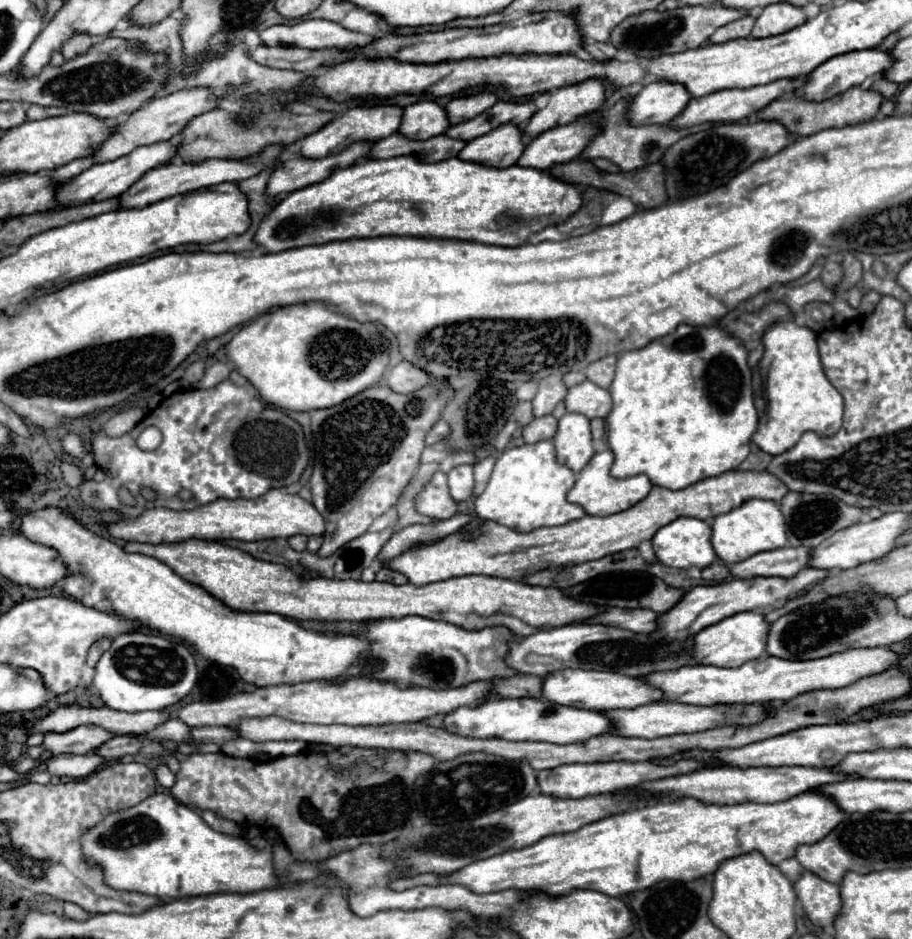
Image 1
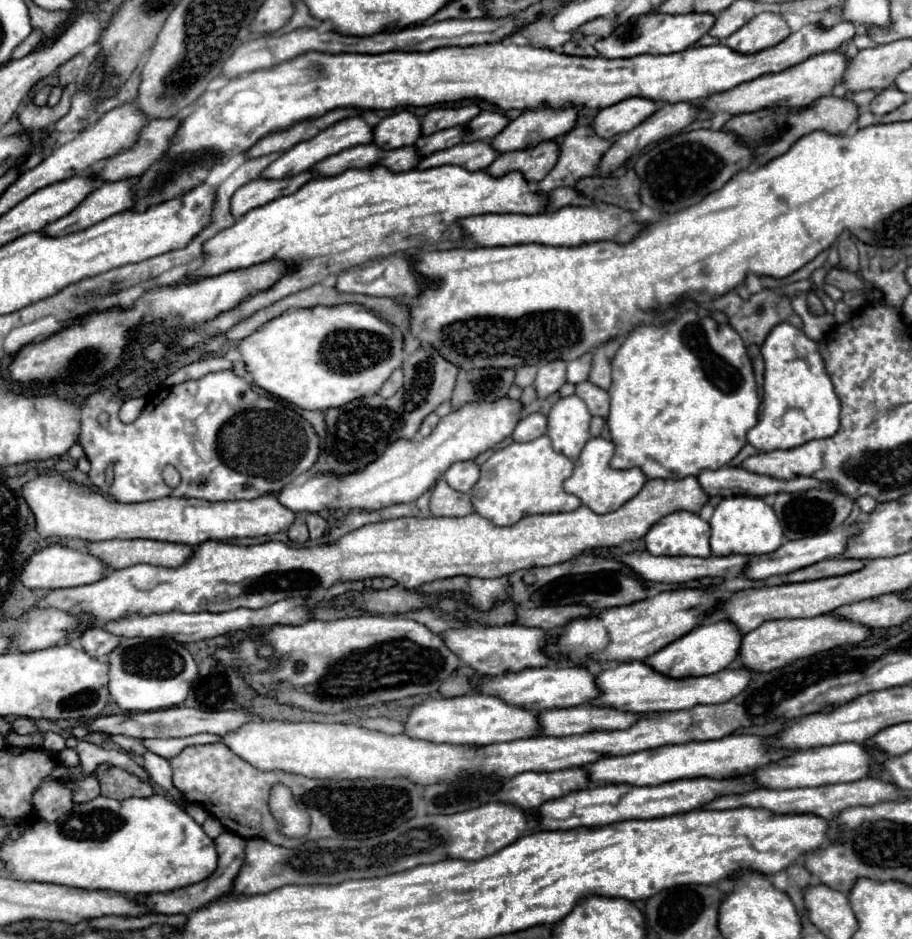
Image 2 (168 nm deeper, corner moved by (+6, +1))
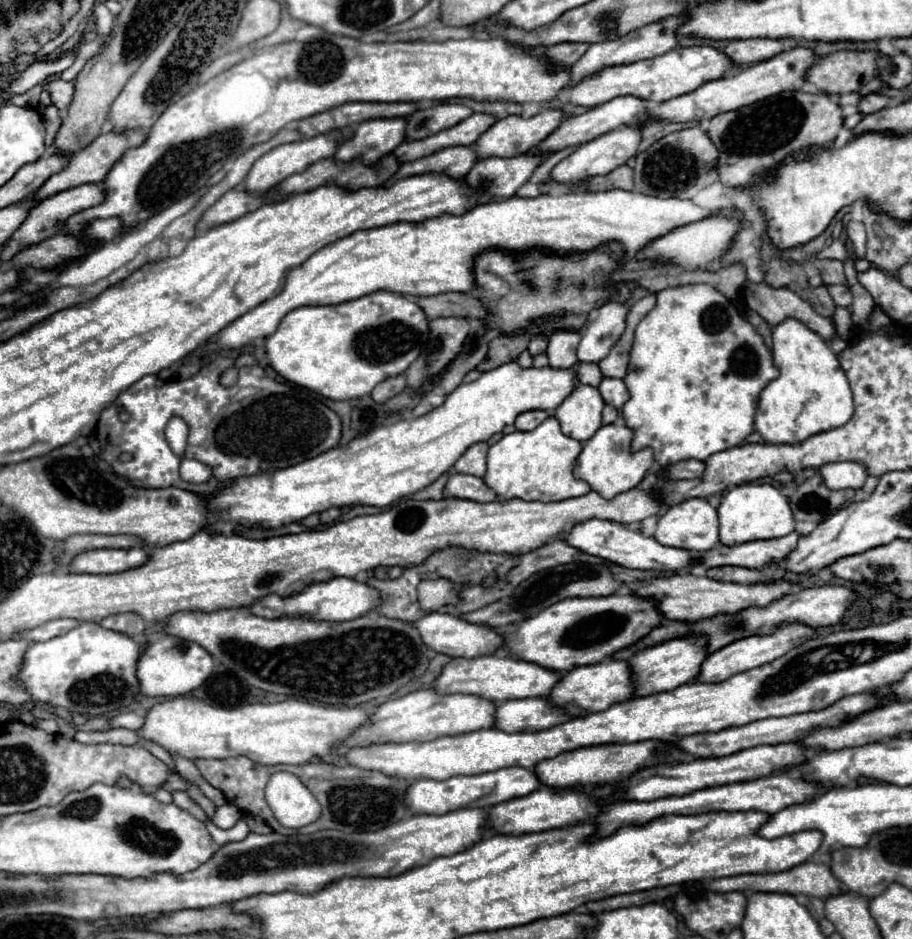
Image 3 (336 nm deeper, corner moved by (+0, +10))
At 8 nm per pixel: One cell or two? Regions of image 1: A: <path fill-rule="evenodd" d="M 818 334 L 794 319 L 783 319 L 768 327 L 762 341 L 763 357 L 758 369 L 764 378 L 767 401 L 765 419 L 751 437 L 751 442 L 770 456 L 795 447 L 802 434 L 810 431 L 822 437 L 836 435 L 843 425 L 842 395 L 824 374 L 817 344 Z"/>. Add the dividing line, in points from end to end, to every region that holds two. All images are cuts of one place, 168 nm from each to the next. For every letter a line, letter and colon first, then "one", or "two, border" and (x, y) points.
A: one

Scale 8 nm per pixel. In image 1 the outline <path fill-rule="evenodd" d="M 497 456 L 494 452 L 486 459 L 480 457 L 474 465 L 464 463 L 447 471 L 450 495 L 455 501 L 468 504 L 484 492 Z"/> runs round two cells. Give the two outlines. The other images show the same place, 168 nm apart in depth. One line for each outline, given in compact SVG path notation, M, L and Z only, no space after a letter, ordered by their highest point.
M494 452L490 457L482 459L480 457L477 460L477 463L473 465L474 478L475 478L475 487L473 489L473 498L478 497L481 493L484 492L484 489L488 483L488 480L491 477L494 462L498 456L498 453Z
M464 463L447 471L450 495L459 503L470 503L473 499L475 478L473 465Z

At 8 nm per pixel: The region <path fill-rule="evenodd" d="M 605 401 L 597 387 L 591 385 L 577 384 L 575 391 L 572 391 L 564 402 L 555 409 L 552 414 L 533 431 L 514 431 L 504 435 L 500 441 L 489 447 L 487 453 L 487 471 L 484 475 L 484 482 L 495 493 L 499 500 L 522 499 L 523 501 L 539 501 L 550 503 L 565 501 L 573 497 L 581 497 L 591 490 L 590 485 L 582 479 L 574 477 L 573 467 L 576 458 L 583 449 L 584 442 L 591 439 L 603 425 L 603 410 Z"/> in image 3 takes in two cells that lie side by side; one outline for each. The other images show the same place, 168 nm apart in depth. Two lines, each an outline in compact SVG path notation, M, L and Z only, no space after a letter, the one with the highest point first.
M577 384L575 391L551 415L557 417L562 433L584 444L603 425L604 406L597 387Z
M551 414L548 418L533 431L514 431L504 435L500 441L489 447L487 453L487 471L484 475L484 482L495 493L499 500L522 499L523 501L539 501L541 503L550 503L565 501L573 497L581 497L591 490L590 485L582 479L574 477L573 467L576 458L583 449L583 444L577 439L568 437L562 433L560 423L557 417Z

